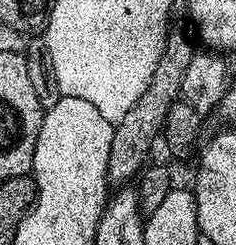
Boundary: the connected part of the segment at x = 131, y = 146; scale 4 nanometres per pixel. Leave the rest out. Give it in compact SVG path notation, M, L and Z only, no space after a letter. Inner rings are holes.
M170 32L167 36L165 51L162 52L161 60L153 71L149 81L149 87L145 89L141 98L137 99L133 107L129 109L125 118L114 124L114 135L110 147L109 167L107 168L108 180L116 185L125 185L134 180L144 168L146 159L153 140L158 140L163 130L163 123L168 115L168 109L181 95L181 83L184 82L186 68L195 52L195 46L183 33Z

